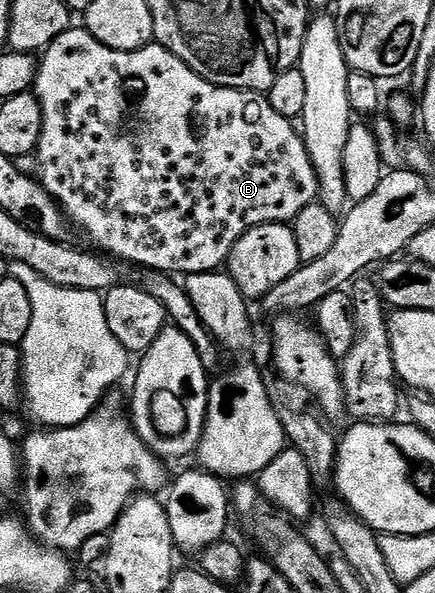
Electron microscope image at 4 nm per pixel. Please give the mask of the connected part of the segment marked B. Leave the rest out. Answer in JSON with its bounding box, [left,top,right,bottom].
[34,27,320,275]

